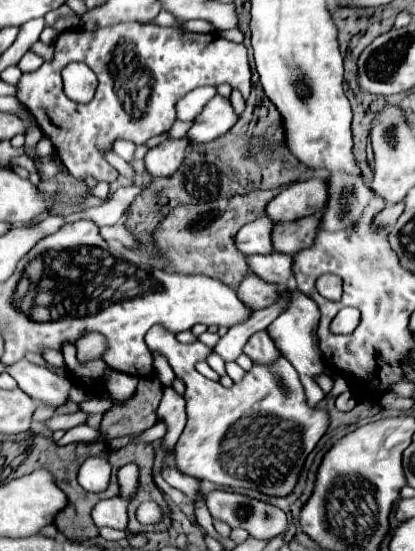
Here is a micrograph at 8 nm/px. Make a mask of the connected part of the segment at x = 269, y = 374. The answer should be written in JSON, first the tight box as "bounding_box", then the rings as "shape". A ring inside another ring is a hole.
{"bounding_box":[146,324,330,496],"shape":[[[154,324],[146,334],[146,344],[150,350],[162,352],[168,358],[176,376],[182,378],[186,384],[184,398],[186,398],[188,424],[176,444],[176,454],[174,454],[176,466],[188,476],[194,476],[198,480],[210,480],[218,486],[254,488],[270,496],[288,496],[298,482],[306,456],[314,450],[316,442],[330,426],[330,416],[326,410],[310,408],[306,404],[306,394],[294,366],[286,358],[276,360],[272,368],[262,368],[260,364],[254,364],[254,368],[246,372],[242,382],[238,382],[232,388],[224,388],[220,382],[212,382],[202,374],[198,374],[194,368],[198,362],[206,360],[213,352],[212,348],[202,342],[196,340],[190,346],[180,344],[172,332],[168,332],[160,324]],[[276,380],[282,380],[286,384],[286,390],[282,390]]]}

